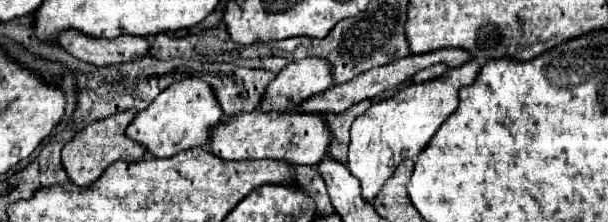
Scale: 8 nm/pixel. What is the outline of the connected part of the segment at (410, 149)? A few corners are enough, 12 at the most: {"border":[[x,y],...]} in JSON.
{"border":[[481,66],[379,100],[351,126],[347,168],[373,202],[417,158]]}

